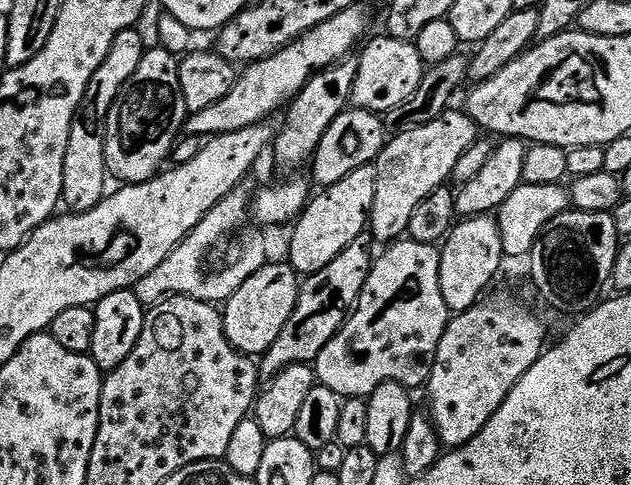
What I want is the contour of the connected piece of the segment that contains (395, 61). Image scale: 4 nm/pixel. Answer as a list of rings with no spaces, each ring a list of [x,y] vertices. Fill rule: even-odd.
[[[381,37],[361,47],[362,58],[357,59],[358,71],[350,100],[359,110],[371,110],[376,115],[385,116],[389,110],[396,108],[396,104],[404,104],[404,100],[408,100],[408,96],[420,88],[420,80],[426,75],[428,66],[422,61],[414,42]]]

